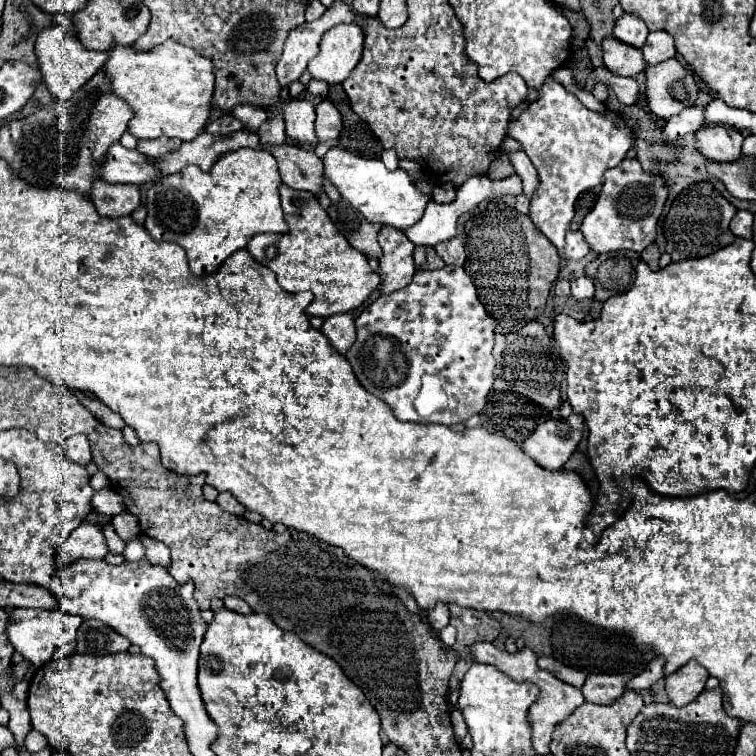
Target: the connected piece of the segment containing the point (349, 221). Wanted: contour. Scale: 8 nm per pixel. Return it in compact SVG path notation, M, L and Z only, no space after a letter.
M340 199L332 209L334 225L348 239L348 243L352 247L362 251L364 255L372 255L378 259L382 255L382 249L380 249L376 237L378 237L378 231L382 225L362 221L362 217L358 217L358 211L350 209L350 205L344 205L344 203L346 201Z

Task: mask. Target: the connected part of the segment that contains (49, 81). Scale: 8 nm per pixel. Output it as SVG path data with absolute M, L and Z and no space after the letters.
M58 25L40 33L40 37L36 41L36 55L38 55L38 67L44 75L44 83L62 101L70 99L94 73L98 73L102 69L106 57L108 57L108 53L98 53L98 51L84 49L76 35L64 33Z

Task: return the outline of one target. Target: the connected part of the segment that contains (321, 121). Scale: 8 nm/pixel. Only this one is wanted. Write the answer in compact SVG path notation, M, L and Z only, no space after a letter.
M324 99L318 107L316 107L316 121L314 121L316 129L316 137L318 141L330 141L330 139L338 139L340 131L342 131L342 117L338 113L338 109L332 105L330 99Z

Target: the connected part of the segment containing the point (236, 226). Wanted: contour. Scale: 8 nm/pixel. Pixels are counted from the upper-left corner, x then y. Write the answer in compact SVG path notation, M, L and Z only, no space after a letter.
M236 149L230 155L222 155L210 171L202 171L196 165L162 177L146 193L146 231L156 241L172 241L186 249L190 271L194 275L208 275L218 269L218 265L230 257L234 251L248 245L256 233L286 233L288 225L280 207L280 189L282 177L278 171L276 157L266 149Z

